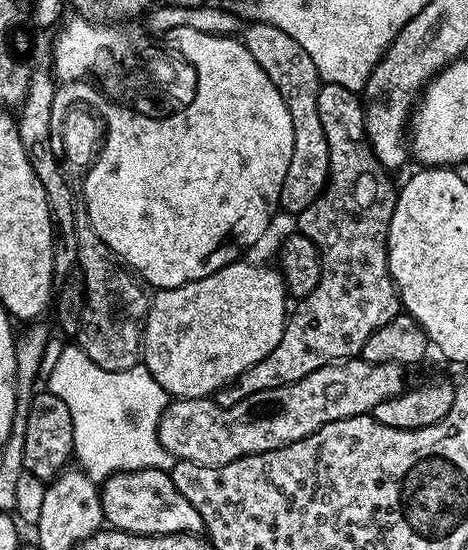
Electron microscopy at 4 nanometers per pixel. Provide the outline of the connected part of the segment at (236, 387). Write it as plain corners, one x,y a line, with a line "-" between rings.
322,83
319,90
319,122
323,122
323,135
327,138
329,181
321,191
321,196
311,202
311,206
296,213
295,228
311,238
311,242
315,242
319,250
321,281
309,296
300,297
296,301
297,309
288,313
283,338
279,338
279,346
275,346
271,355
215,393
216,402
221,408
234,408
236,404
248,401
248,396
253,396
256,392
268,393
270,390
284,388
287,384
299,382
299,378
307,378
307,374
323,366
360,357
367,338
371,338
375,330
387,326
387,322
391,322
391,318
402,311
401,298
393,285
393,279
389,277
389,227
399,188
396,183
393,185
393,180
389,177
392,175
369,149
369,141
365,138
362,97
347,90
347,86

